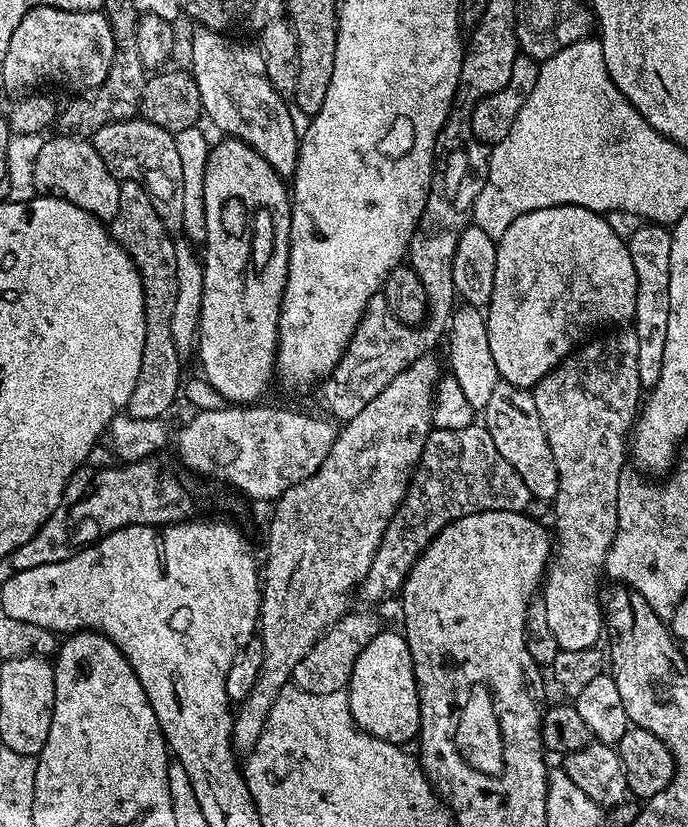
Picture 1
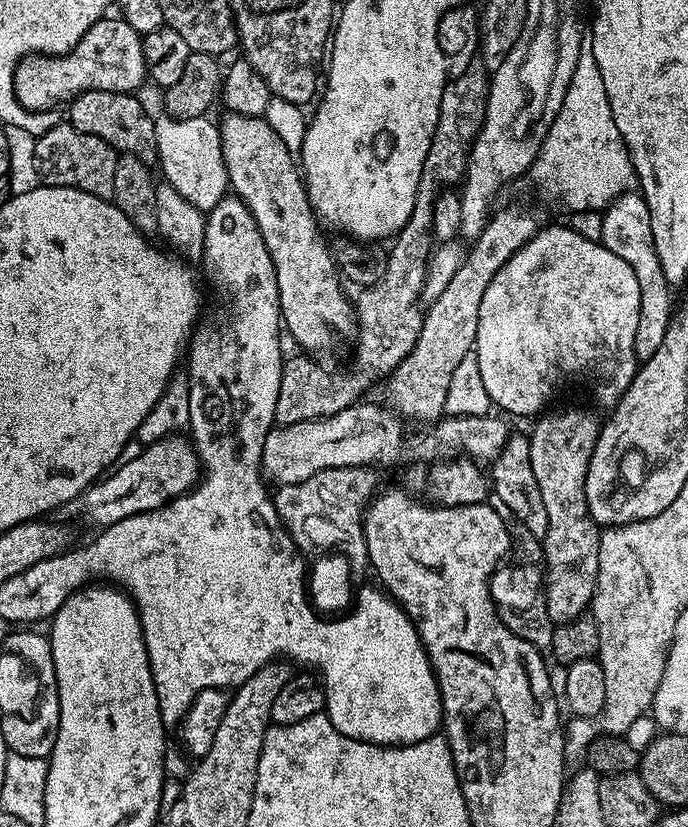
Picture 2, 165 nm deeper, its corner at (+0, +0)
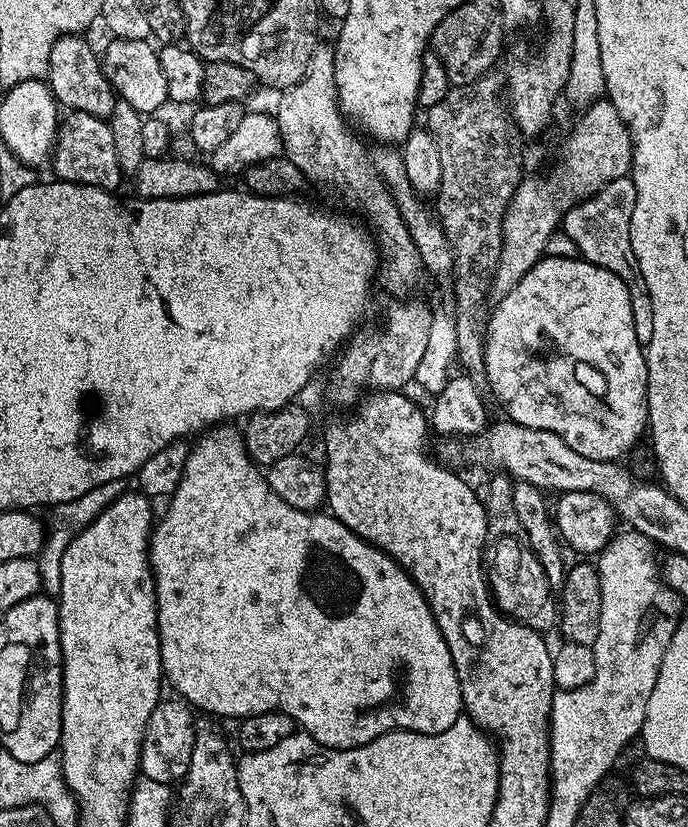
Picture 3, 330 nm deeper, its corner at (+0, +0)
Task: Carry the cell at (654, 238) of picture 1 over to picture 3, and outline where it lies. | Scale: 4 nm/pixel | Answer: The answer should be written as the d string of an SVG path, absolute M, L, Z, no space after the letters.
M631 178L615 180L590 199L581 200L568 209L564 213L562 232L576 243L575 251L583 259L618 274L618 278L626 282L630 290L630 306L634 310L634 334L638 334L641 346L647 346L650 338L654 338L654 310L646 282L642 278L642 270L638 270L638 262L630 246L630 218L634 214L635 205L636 187Z

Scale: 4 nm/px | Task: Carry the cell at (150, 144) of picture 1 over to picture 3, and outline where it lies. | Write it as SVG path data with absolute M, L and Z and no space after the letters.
M80 34L56 39L50 52L46 83L52 89L52 95L56 97L56 103L61 109L108 118L111 117L118 99L116 89L104 72L98 52L84 39Z

